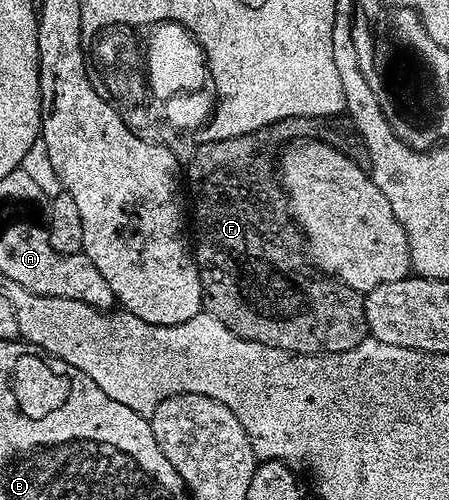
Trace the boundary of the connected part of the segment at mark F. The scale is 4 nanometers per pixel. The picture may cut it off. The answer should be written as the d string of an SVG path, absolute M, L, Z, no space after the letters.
M344 115L339 116L292 116L291 118L283 118L279 122L271 122L267 126L263 126L259 130L251 130L251 134L243 134L242 136L236 136L235 138L223 138L219 142L207 142L206 144L197 144L193 149L193 156L187 161L187 192L193 195L193 216L191 212L191 228L197 231L197 244L195 240L195 259L197 262L197 269L199 270L199 282L201 283L201 306L204 311L209 312L215 318L219 318L219 322L223 322L223 326L227 326L227 330L231 330L239 338L244 340L250 340L251 342L259 342L263 346L271 346L272 348L278 348L283 350L287 354L300 354L302 356L315 356L318 354L324 354L326 352L342 352L343 350L351 350L355 346L359 346L359 342L363 342L369 336L369 327L367 326L367 314L365 313L365 297L362 293L351 290L351 286L347 286L343 281L336 280L333 276L327 276L324 272L318 270L311 263L306 249L303 247L303 237L301 235L301 229L297 227L297 222L293 218L292 211L289 207L289 199L285 196L285 190L281 187L278 180L279 172L279 153L282 151L283 146L288 146L294 142L300 141L302 138L306 140L323 140L327 144L332 144L335 148L340 148L353 160L356 160L358 164L365 166L369 162L369 151L367 146L363 142L363 138L359 134L359 130L351 123L347 123Z

